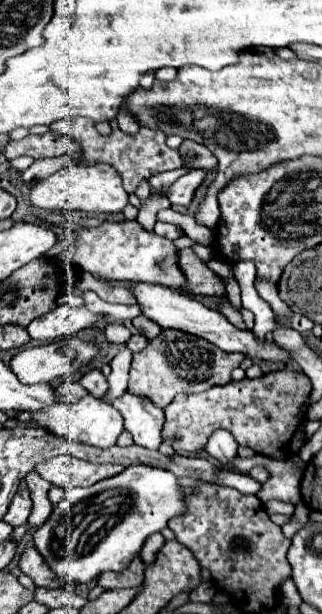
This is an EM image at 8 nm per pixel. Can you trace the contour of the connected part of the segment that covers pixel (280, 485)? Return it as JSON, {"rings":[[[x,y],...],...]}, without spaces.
{"rings":[[[253,456],[253,458],[235,458],[233,466],[225,466],[231,470],[241,470],[247,472],[253,466],[265,466],[271,470],[271,478],[265,482],[265,486],[261,486],[261,490],[257,492],[257,498],[267,504],[269,500],[285,500],[291,502],[294,506],[302,502],[300,494],[301,474],[305,464],[301,462],[299,456],[295,456],[293,460],[273,460],[273,458],[265,458],[265,456]]]}

